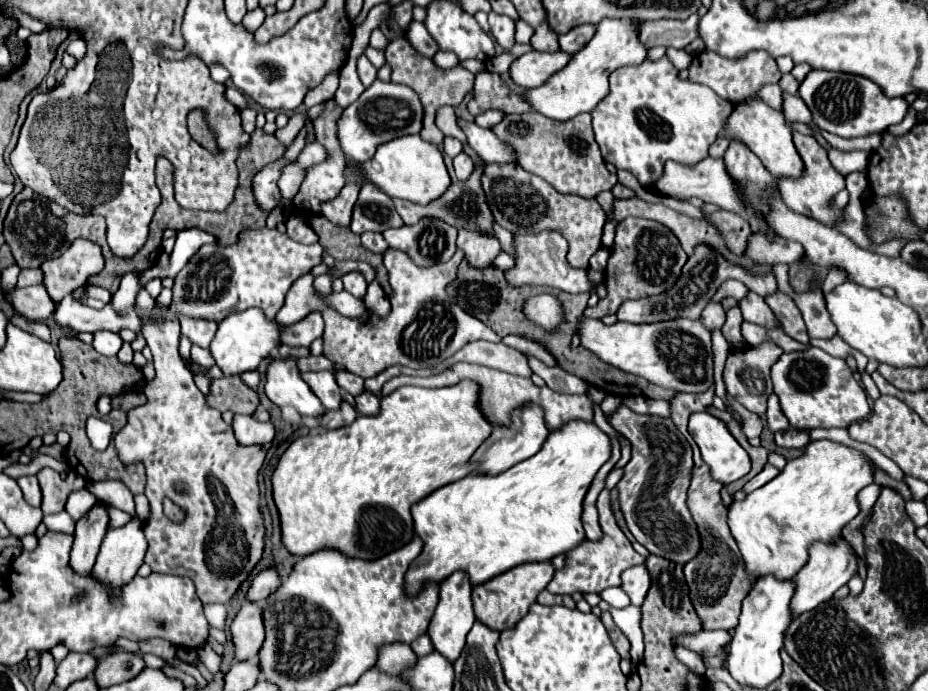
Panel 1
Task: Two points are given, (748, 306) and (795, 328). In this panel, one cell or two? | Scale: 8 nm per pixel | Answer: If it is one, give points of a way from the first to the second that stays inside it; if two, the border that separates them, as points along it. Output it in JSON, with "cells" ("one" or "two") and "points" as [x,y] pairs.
{"cells":"two","points":[[764,298],[766,304],[770,306],[772,312],[776,315],[776,318],[779,320],[779,325]]}

